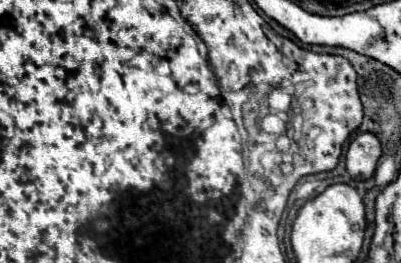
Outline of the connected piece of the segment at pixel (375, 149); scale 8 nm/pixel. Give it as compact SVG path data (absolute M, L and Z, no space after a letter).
M359 133L347 149L347 173L353 179L369 179L381 157L381 143L373 133Z

